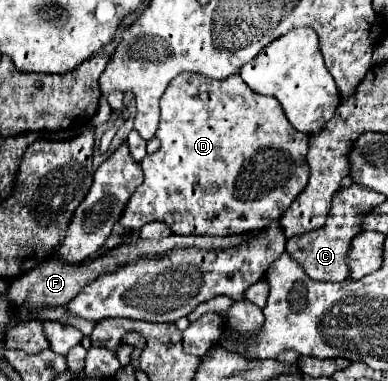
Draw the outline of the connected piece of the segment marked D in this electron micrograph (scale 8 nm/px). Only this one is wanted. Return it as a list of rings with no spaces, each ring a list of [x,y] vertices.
[[[180,73],[176,79],[170,81],[168,89],[164,91],[164,95],[160,99],[160,127],[158,127],[156,137],[160,139],[162,145],[154,155],[144,157],[142,163],[140,163],[140,167],[144,171],[144,183],[130,197],[130,201],[128,201],[126,209],[124,209],[124,215],[120,217],[122,227],[138,229],[138,227],[142,227],[142,225],[146,225],[150,221],[160,221],[160,223],[166,223],[172,229],[174,235],[208,235],[208,237],[218,235],[218,237],[226,237],[226,235],[252,233],[252,231],[264,229],[270,221],[280,221],[284,211],[292,205],[292,201],[308,185],[308,177],[310,177],[310,169],[308,169],[308,161],[306,161],[308,135],[296,131],[290,125],[290,121],[282,113],[280,103],[274,97],[254,93],[248,85],[244,85],[240,75],[232,75],[232,77],[226,77],[226,79],[208,79],[208,77],[198,75],[198,73]]]

